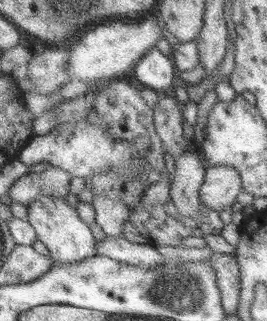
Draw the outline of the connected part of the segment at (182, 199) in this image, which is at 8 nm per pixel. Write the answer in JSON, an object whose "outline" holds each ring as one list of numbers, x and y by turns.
{"outline":[[186,151,175,160,175,166,170,199,181,215,194,219,201,205,199,192,205,181,205,164,198,153]]}

